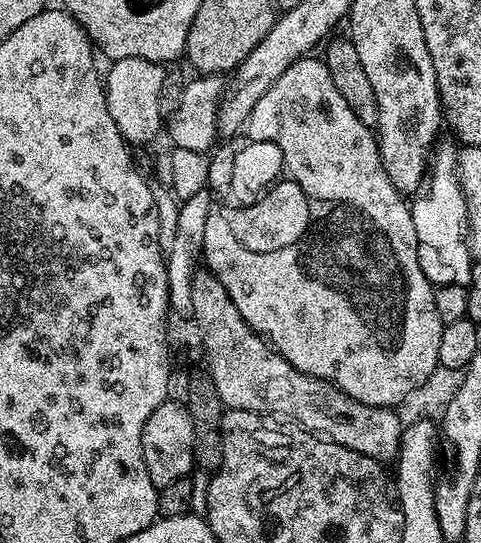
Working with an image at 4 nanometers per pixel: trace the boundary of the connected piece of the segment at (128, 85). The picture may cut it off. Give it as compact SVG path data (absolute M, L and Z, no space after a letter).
M118 58L106 70L106 81L103 83L104 95L110 108L110 116L114 116L114 124L118 124L118 132L122 132L125 142L152 142L156 133L162 130L162 114L160 118L160 97L164 94L164 70L159 62L151 62L145 58Z

